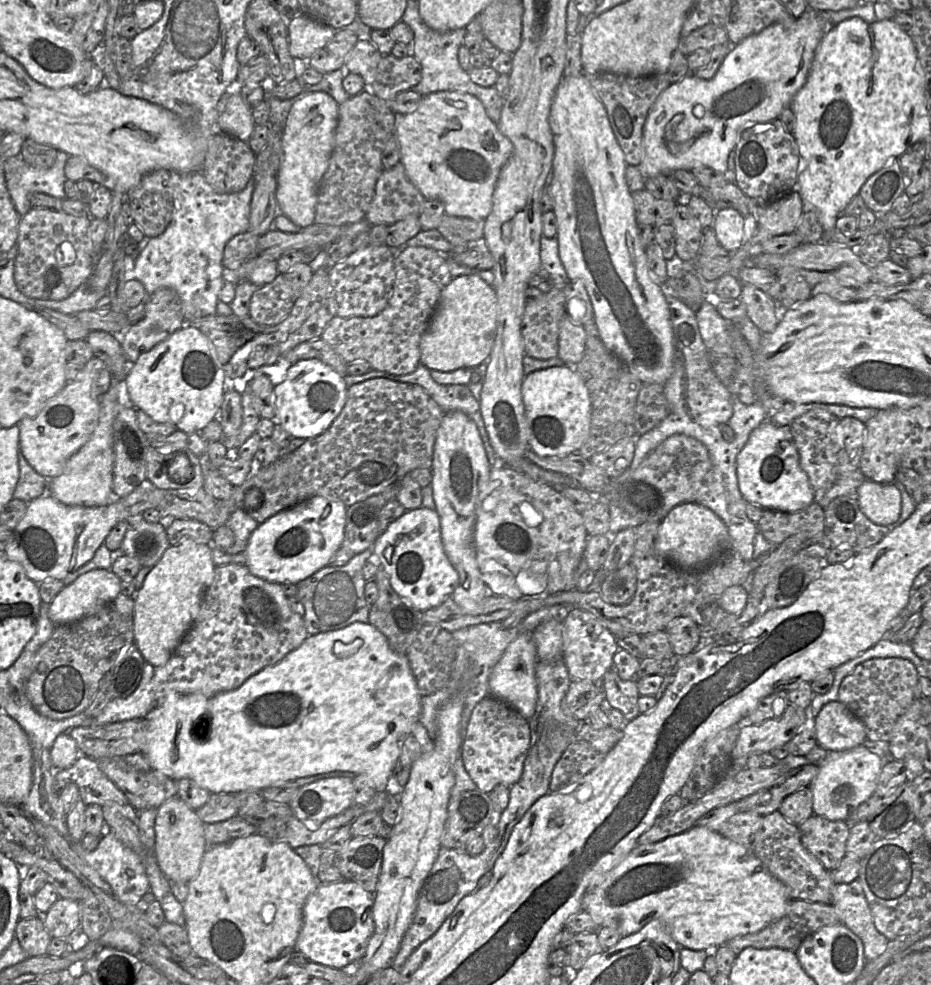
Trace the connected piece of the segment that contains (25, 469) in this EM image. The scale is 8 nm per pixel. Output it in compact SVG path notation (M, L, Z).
M20 447L18 464L19 480L15 488L13 498L29 503L42 495L48 495L48 484L50 480L36 472L21 453Z

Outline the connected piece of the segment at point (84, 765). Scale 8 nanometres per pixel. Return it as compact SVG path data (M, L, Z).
M79 755L70 767L57 771L54 779L55 790L58 791L69 783L76 784L80 800L86 806L129 803L125 794L100 769L97 761L85 755Z

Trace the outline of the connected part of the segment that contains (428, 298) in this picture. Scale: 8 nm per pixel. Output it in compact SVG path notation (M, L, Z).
M404 246L395 255L392 293L383 311L373 317L333 317L321 338L346 362L367 361L373 370L394 375L413 373L420 361L420 341L438 305L442 290L451 282L447 253Z

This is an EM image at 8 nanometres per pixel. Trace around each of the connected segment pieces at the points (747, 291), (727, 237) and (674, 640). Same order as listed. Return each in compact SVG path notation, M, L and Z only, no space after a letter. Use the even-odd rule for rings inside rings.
M743 284L738 297L744 303L747 317L759 328L762 334L770 334L777 327L777 302L751 284Z
M733 208L715 212L714 228L718 242L727 251L736 251L743 245L744 216Z
M689 617L674 618L667 625L665 632L676 656L686 656L692 653L700 641L699 627Z

